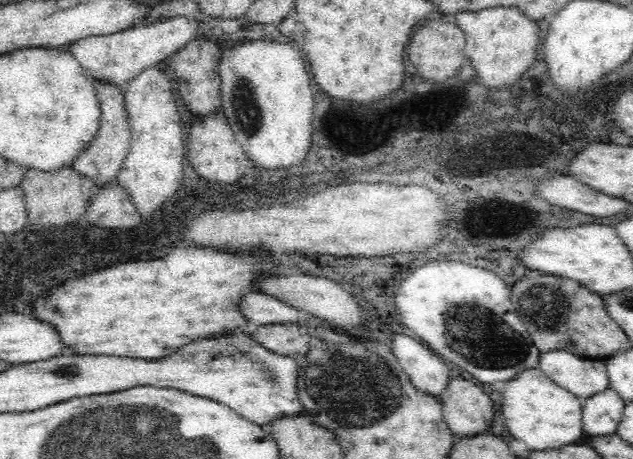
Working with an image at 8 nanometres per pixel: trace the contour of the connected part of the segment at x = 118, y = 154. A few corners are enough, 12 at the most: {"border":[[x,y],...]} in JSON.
{"border":[[90,80],[101,109],[72,166],[98,187],[118,177],[129,148],[122,89]]}

